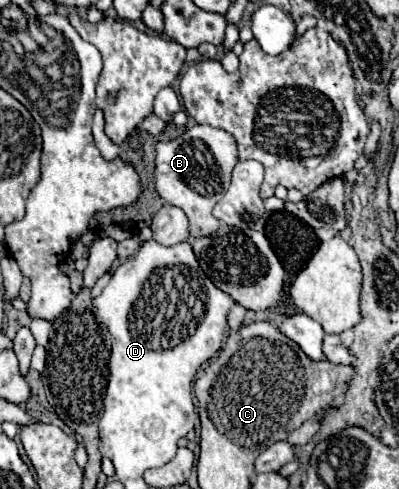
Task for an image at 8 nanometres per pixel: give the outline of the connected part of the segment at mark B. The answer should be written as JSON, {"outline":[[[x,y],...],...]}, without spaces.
{"outline":[[[192,125],[174,141],[156,145],[156,191],[164,199],[164,203],[180,207],[190,219],[190,235],[206,237],[212,235],[220,221],[212,215],[212,207],[222,199],[222,193],[228,189],[230,171],[238,163],[238,149],[232,135],[226,131],[208,127],[208,125]]]}

